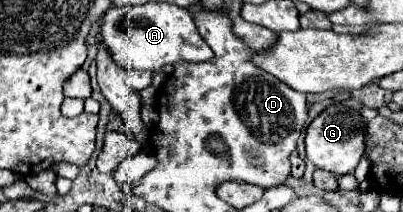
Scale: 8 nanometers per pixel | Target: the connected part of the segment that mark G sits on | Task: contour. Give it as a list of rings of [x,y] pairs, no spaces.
[[[331,104],[307,128],[307,136],[305,136],[307,158],[315,164],[315,168],[329,170],[335,176],[353,172],[363,156],[363,150],[365,150],[363,126],[365,126],[365,122],[363,122],[359,110],[347,108],[345,104]]]

